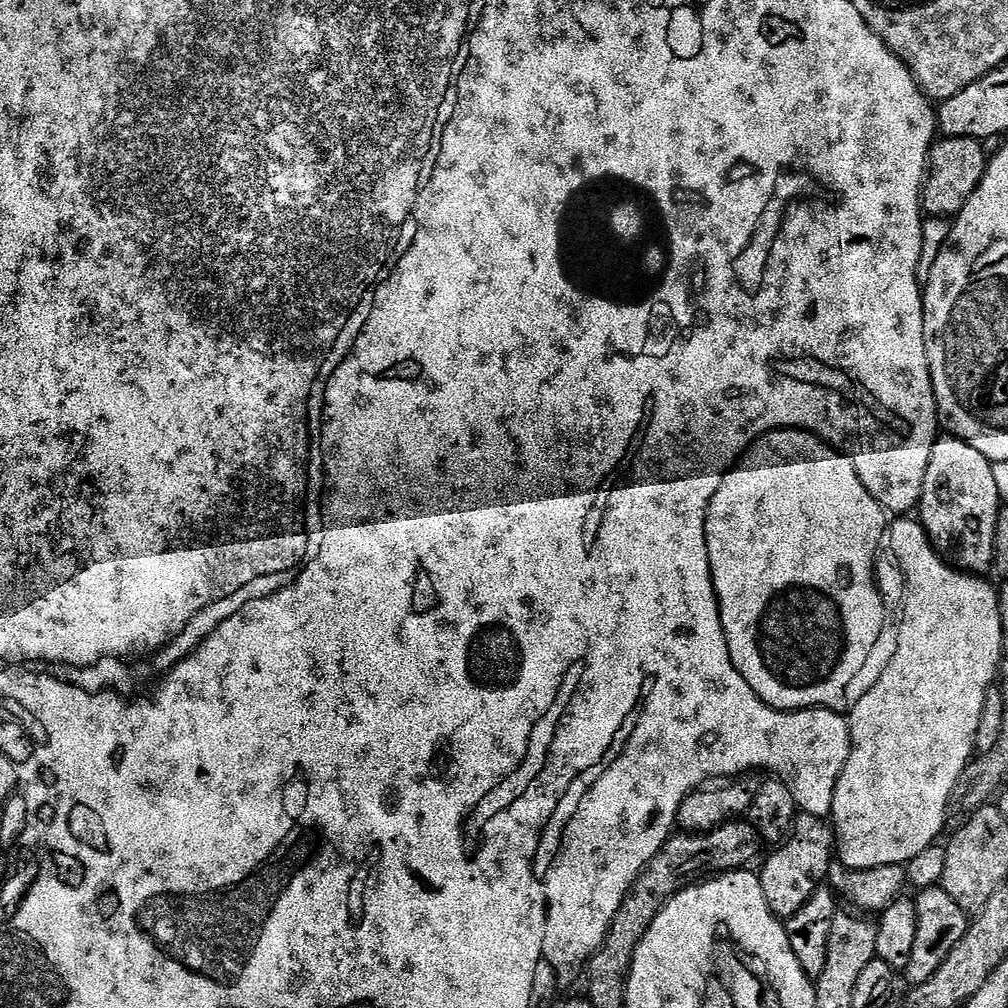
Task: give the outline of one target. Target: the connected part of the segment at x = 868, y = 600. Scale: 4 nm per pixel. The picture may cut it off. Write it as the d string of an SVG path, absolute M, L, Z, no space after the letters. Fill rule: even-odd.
M776 428L773 432L767 432L748 449L742 463L722 478L708 507L704 527L712 584L716 588L716 601L720 604L722 630L739 679L750 685L757 698L777 713L820 708L836 710L847 698L848 687L871 658L884 630L884 600L876 589L876 551L880 543L885 543L889 524L886 509L873 498L870 490L866 490L866 486L862 486L862 478L858 478L858 470L854 470L851 458L821 440L815 432L805 432L799 428Z

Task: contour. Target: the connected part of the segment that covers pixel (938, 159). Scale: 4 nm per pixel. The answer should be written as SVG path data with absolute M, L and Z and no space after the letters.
M968 136L940 138L933 144L922 193L922 208L929 217L955 217L970 198L970 194L974 194L978 182L982 182L990 159L989 153L984 153L984 148L981 141L971 140Z

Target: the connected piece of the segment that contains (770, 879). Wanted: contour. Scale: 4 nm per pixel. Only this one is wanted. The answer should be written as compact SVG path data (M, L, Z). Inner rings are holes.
M797 815L795 825L787 840L775 845L758 875L764 901L773 916L787 922L796 916L812 895L828 879L828 867L834 861L834 832L829 821L822 816Z

